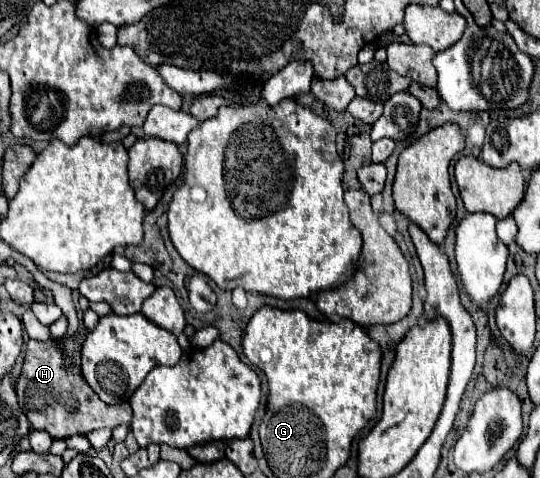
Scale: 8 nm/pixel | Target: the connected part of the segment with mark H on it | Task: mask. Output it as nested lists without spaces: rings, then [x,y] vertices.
[[[29,341],[25,349],[25,361],[17,379],[19,407],[27,415],[33,429],[47,431],[55,439],[67,439],[71,435],[87,435],[95,429],[115,429],[121,423],[131,423],[131,407],[127,401],[119,405],[103,403],[95,391],[73,369],[73,363],[65,367],[57,341]]]

